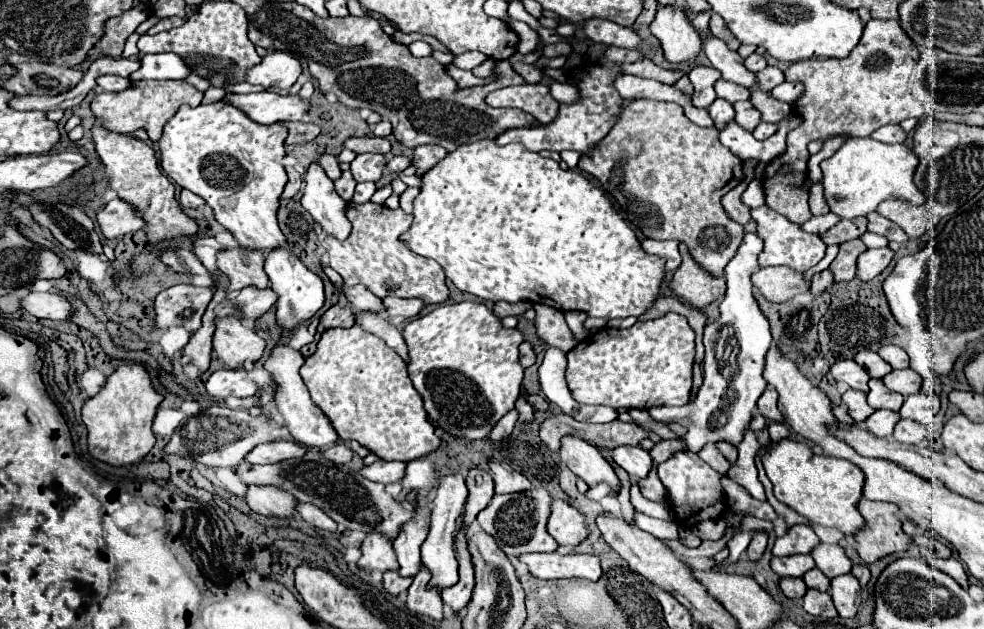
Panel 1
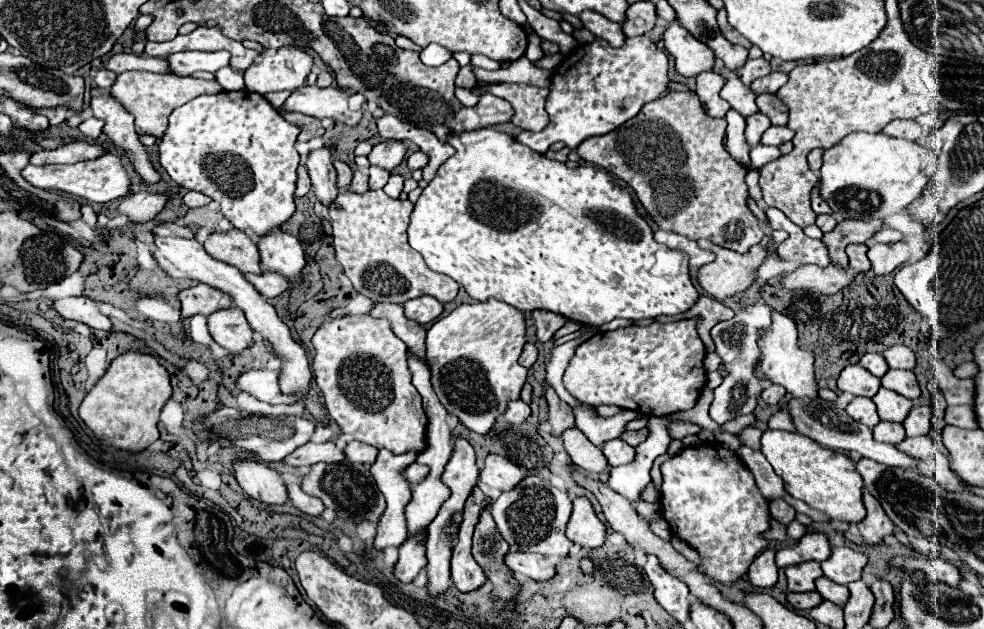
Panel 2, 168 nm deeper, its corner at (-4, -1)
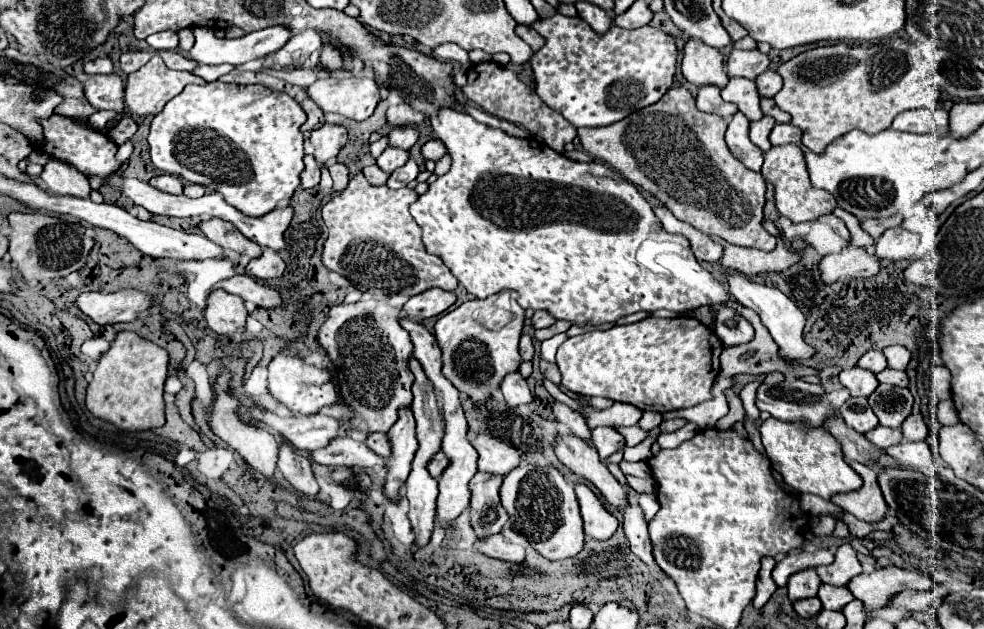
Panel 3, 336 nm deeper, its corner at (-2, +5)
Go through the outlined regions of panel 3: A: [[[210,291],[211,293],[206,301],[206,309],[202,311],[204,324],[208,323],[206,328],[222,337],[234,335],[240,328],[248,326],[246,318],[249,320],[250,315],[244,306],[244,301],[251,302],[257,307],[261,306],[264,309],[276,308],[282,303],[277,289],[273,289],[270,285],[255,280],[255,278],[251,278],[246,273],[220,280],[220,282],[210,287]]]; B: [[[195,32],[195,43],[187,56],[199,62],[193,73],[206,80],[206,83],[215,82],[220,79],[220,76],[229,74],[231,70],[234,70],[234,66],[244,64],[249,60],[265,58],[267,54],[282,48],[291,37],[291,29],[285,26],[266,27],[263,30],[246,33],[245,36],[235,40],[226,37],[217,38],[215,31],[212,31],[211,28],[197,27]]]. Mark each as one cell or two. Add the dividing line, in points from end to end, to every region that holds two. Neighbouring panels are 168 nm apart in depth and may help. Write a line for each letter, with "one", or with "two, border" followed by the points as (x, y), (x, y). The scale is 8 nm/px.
A: two, border (211, 291), (221, 288), (237, 295), (243, 301)
B: two, border (199, 65), (226, 62), (233, 66)

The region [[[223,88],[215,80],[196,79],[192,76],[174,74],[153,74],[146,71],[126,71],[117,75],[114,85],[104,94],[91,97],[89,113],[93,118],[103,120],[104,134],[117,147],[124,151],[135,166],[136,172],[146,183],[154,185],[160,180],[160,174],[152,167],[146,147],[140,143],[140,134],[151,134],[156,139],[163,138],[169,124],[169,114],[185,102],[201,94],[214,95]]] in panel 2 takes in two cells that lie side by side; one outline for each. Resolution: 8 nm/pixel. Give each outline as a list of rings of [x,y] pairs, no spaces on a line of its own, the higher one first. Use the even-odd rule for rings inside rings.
[[[126,71],[117,75],[114,85],[109,88],[112,96],[124,105],[135,119],[135,127],[139,134],[151,134],[156,139],[163,138],[169,124],[169,114],[185,102],[197,98],[201,94],[214,95],[223,91],[215,80],[196,79],[192,76],[175,76],[174,74],[153,74],[146,71]]]
[[[110,91],[98,96],[92,95],[89,113],[93,118],[105,122],[104,134],[117,148],[126,151],[142,180],[151,185],[157,184],[160,174],[152,167],[146,147],[140,143],[133,114]]]

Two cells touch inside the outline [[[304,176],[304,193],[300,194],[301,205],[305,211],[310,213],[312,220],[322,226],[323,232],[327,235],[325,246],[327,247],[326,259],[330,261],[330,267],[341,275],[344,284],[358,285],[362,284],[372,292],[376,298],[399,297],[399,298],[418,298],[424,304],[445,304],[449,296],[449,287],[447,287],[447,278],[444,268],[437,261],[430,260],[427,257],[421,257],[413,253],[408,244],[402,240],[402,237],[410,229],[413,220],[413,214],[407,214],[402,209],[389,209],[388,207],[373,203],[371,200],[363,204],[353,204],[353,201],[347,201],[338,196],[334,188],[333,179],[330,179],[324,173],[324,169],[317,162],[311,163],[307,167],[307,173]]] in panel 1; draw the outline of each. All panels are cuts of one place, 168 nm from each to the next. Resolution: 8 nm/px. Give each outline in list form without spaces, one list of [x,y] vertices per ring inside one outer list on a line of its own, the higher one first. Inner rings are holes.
[[[317,162],[311,163],[305,174],[304,193],[299,195],[302,207],[322,226],[327,236],[345,241],[352,228],[352,222],[346,216],[348,202],[338,196],[333,179],[326,176]]]
[[[371,200],[363,204],[347,202],[346,216],[352,222],[350,235],[345,241],[327,236],[324,244],[327,247],[325,257],[329,259],[330,267],[342,276],[344,284],[365,285],[376,298],[418,298],[424,304],[445,304],[449,287],[444,268],[437,261],[413,253],[402,240],[412,225],[413,214],[389,209]]]

